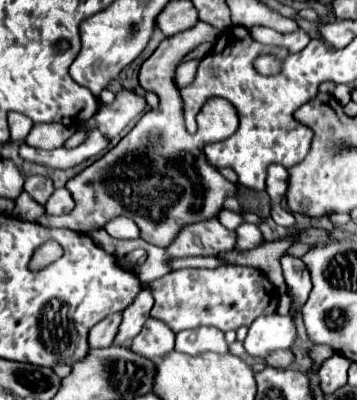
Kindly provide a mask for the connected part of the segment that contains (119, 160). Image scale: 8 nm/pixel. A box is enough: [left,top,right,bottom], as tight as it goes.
[37,20,237,248]

